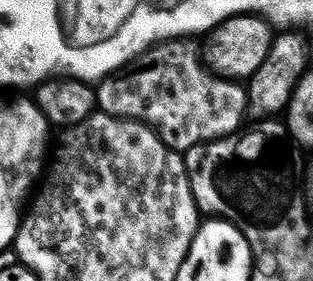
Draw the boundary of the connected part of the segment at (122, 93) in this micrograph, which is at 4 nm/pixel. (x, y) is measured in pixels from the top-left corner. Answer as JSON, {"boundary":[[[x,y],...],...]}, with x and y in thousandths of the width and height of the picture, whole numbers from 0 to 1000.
{"boundary":[[[527,146],[444,196],[438,210],[316,285],[304,313],[307,374],[329,406],[371,423],[415,423],[428,438],[460,438],[498,470],[540,541],[601,537],[610,523],[661,516],[693,495],[751,484],[767,434],[783,434],[792,406],[792,349],[783,313],[764,292],[687,274],[645,228],[633,181],[597,167],[588,146]]]}

